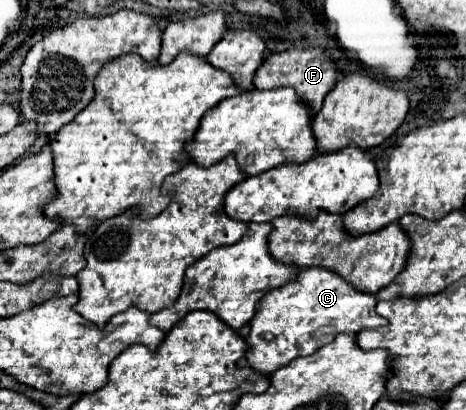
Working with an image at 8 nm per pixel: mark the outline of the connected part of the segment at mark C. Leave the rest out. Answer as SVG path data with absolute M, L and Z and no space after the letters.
M302 268L300 274L296 276L296 280L272 290L270 294L266 294L260 300L254 318L250 320L250 334L246 338L248 352L240 360L240 366L250 366L252 370L268 376L274 370L288 364L290 360L316 352L324 344L332 342L332 338L336 338L338 334L358 334L362 330L374 330L374 328L388 326L388 320L378 316L374 306L376 306L374 294L364 294L364 292L354 290L338 274L334 274L326 268Z

